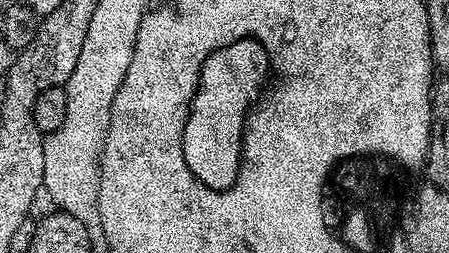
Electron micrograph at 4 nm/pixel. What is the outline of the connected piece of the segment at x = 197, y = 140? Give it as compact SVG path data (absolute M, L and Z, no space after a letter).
M252 37L232 40L228 45L206 54L183 137L183 157L187 161L187 169L191 169L200 183L210 182L209 171L240 171L245 120L257 100L262 98L261 86L265 83L265 74L268 76L270 71L265 50Z

